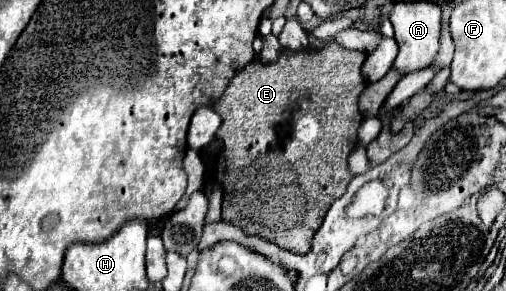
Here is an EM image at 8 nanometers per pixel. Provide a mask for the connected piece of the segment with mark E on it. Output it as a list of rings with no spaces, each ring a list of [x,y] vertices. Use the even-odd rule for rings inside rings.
[[[329,42],[323,50],[313,52],[283,50],[277,62],[251,62],[235,74],[223,98],[213,106],[223,120],[217,138],[225,142],[225,170],[219,168],[217,172],[217,180],[223,186],[223,220],[243,226],[247,234],[259,234],[261,238],[279,242],[279,246],[287,246],[287,250],[291,250],[291,246],[311,246],[311,230],[291,230],[291,226],[287,226],[287,214],[295,210],[291,198],[295,198],[295,186],[299,186],[299,170],[295,170],[299,162],[295,162],[295,154],[287,150],[287,142],[291,142],[291,118],[295,118],[295,110],[311,110],[311,134],[357,134],[363,122],[357,102],[367,86],[361,76],[363,62],[363,52]]]

